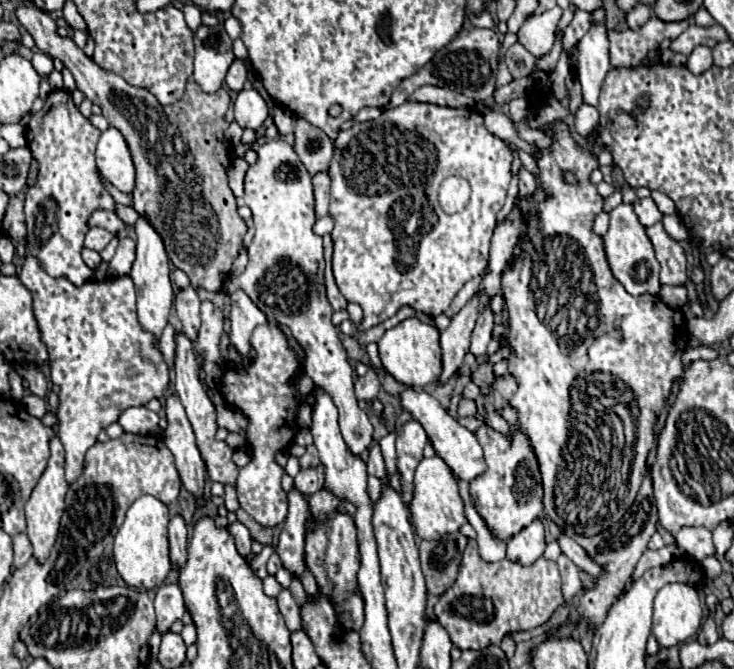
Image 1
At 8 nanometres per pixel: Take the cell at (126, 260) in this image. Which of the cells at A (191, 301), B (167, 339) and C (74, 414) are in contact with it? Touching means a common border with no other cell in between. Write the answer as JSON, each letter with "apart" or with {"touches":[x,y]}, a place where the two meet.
{"A":"apart","B":"apart","C":{"touches":[117,276]}}

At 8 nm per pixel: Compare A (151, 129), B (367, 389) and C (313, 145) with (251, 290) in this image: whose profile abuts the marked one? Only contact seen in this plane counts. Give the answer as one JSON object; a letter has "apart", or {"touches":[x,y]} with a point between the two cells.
{"A":{"touches":[222,282]},"B":{"touches":[354,391]},"C":{"touches":[301,161]}}

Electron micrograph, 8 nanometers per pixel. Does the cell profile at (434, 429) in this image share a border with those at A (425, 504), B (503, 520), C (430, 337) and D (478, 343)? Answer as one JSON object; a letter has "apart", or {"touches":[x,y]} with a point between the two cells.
{"A":{"touches":[445,463]},"B":{"touches":[482,455]},"C":{"touches":[415,387]},"D":"apart"}

